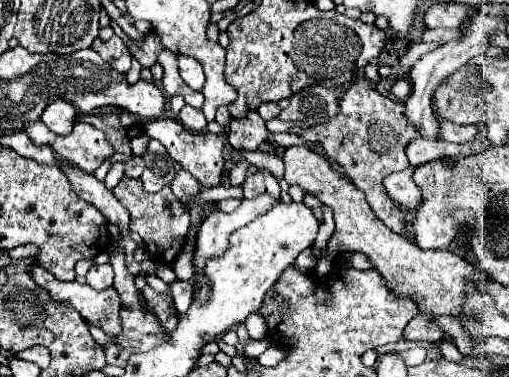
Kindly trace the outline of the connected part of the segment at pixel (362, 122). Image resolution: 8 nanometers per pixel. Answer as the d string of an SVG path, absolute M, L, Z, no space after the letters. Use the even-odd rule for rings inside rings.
M358 80L346 90L346 94L342 96L340 112L334 118L330 118L330 122L312 126L308 130L296 128L292 132L304 136L308 142L320 144L324 148L324 152L330 158L334 158L346 170L346 174L352 178L352 182L366 194L366 200L370 204L370 208L374 210L374 214L388 228L402 234L402 230L406 228L404 212L398 210L386 198L382 184L380 184L384 180L384 176L388 176L390 172L400 172L410 166L408 156L406 156L406 146L410 144L410 140L418 138L418 134L414 134L414 126L410 126L410 122L406 122L402 102L394 102L394 100L378 94L366 80Z

